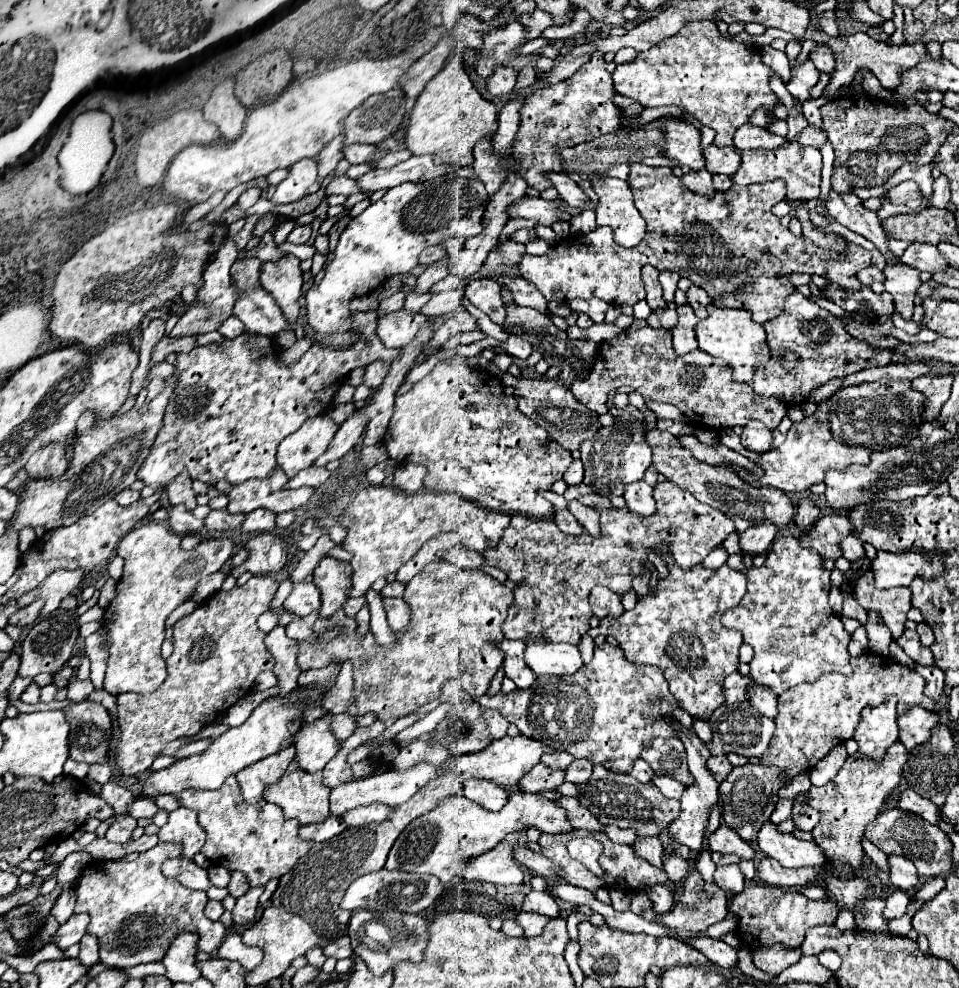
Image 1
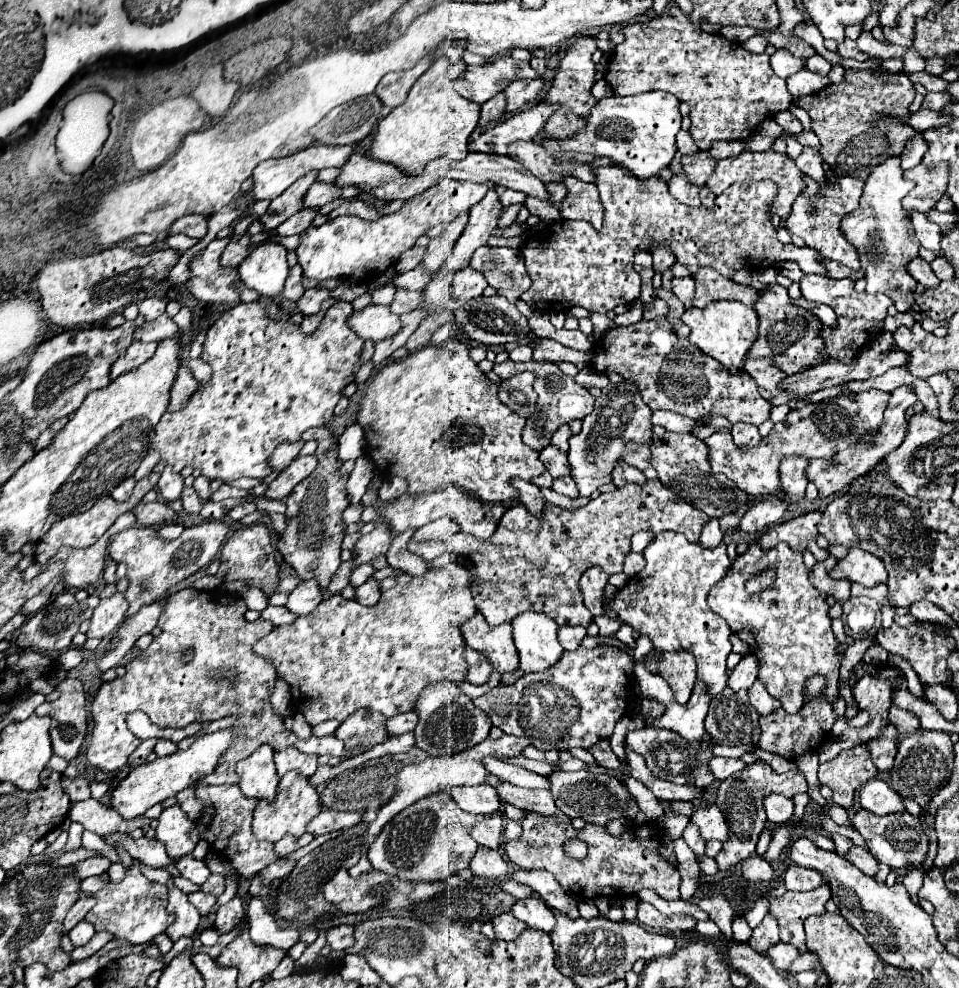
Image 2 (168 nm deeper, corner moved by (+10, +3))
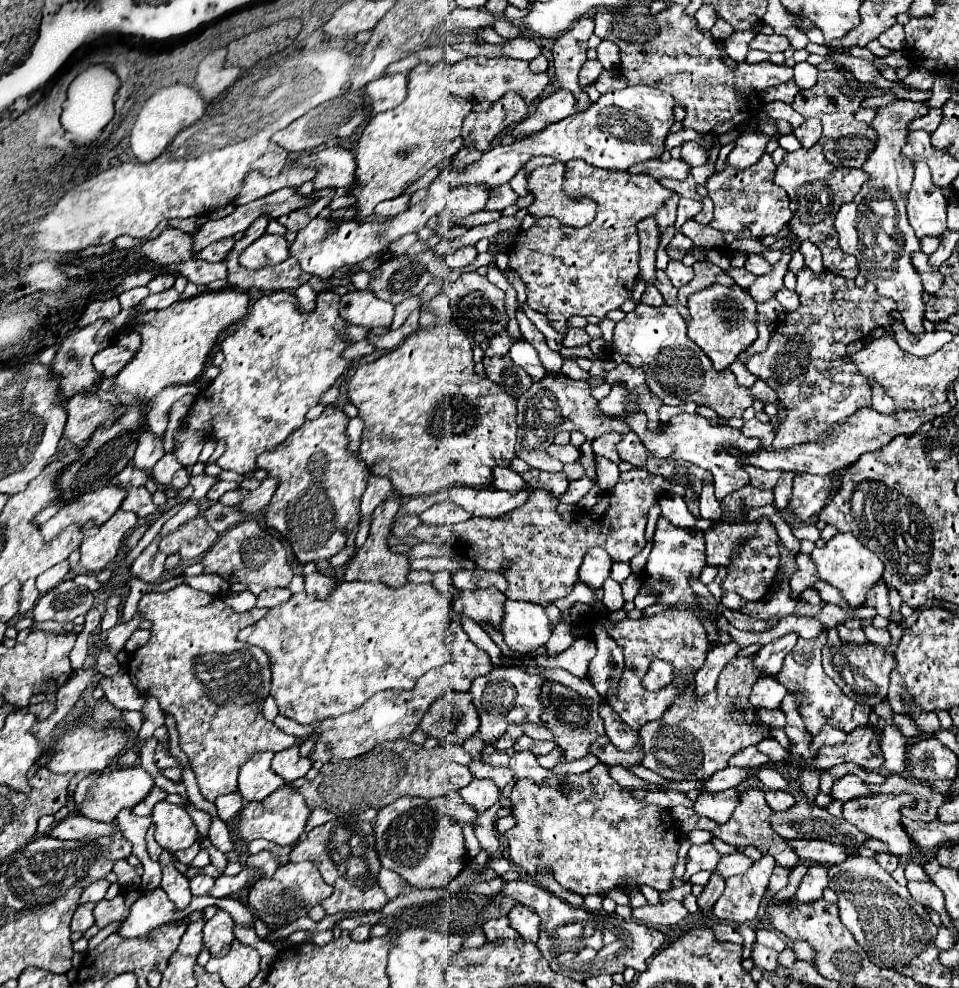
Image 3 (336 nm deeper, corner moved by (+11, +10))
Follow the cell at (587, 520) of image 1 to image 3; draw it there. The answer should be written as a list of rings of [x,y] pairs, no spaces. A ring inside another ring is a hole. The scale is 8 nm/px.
[[[528,470],[528,472],[520,473],[520,476],[522,476],[526,482],[530,482],[530,484],[534,484],[534,486],[546,490],[546,492],[552,492],[556,498],[558,498],[560,492],[564,492],[564,490],[568,488],[568,484],[570,484],[570,476],[564,474],[564,472]]]

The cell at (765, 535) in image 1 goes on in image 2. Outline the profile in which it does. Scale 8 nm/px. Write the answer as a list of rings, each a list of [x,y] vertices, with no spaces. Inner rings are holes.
[[[777,497],[763,499],[763,501],[753,503],[749,507],[749,511],[741,519],[739,529],[743,533],[749,533],[749,535],[761,533],[761,531],[777,525],[781,521],[781,517],[783,517],[785,511],[787,511],[787,503],[785,501],[781,501]]]

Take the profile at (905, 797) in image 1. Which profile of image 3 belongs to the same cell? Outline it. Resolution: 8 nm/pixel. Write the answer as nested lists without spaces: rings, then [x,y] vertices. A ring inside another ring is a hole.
[[[846,774],[846,776],[838,778],[830,790],[830,796],[840,800],[840,802],[848,802],[852,798],[868,796],[868,794],[870,794],[870,790],[866,788],[866,784],[854,774]]]

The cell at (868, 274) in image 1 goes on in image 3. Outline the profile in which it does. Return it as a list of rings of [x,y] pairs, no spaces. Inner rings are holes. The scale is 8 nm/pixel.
[[[802,242],[800,248],[798,248],[798,252],[804,256],[804,266],[808,266],[812,272],[824,270],[824,268],[822,268],[822,256],[820,256],[820,250],[818,250],[814,244]]]

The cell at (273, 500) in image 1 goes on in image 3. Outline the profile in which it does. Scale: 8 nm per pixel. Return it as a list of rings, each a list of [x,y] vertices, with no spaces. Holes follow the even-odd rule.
[[[216,482],[212,488],[210,488],[210,492],[206,494],[212,502],[216,502],[224,492],[228,492],[228,490],[236,490],[238,488],[238,484],[236,482]]]

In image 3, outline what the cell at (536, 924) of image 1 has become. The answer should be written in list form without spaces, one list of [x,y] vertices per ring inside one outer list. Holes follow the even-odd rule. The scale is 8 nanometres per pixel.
[[[504,916],[484,922],[482,932],[486,936],[486,942],[496,942],[502,938],[516,938],[516,932],[512,932],[512,928],[508,928],[508,918],[504,918]]]

